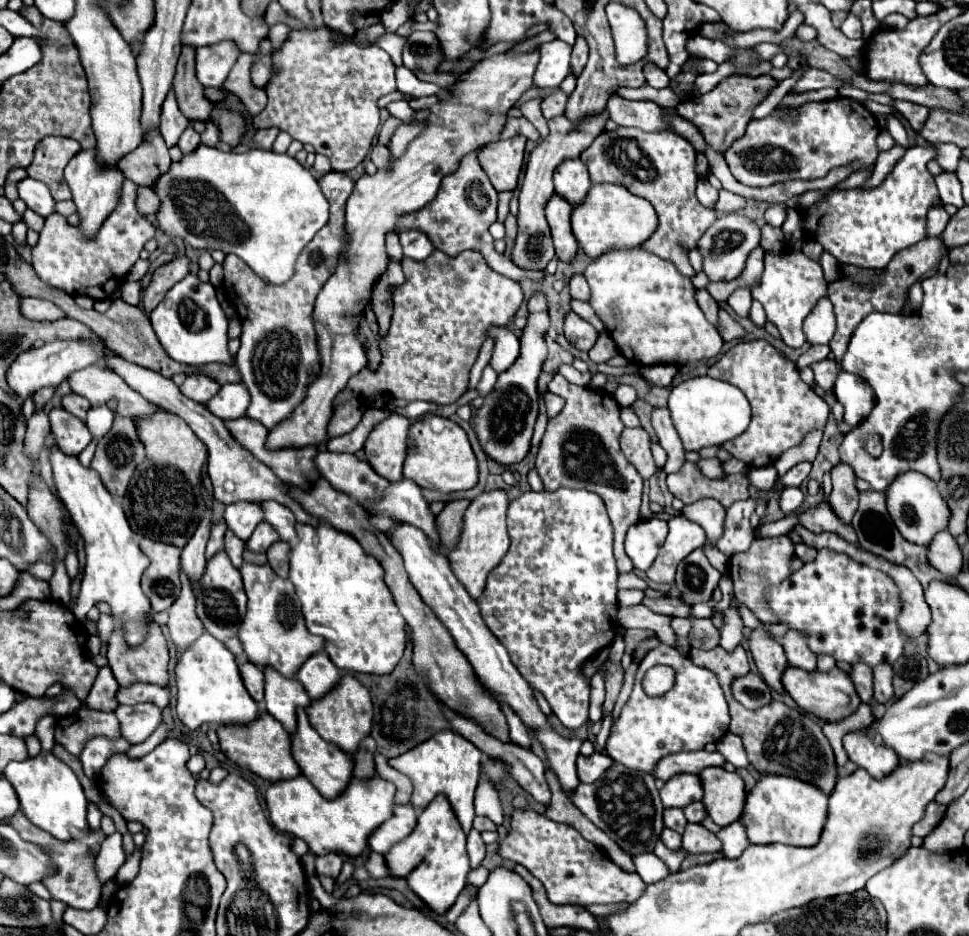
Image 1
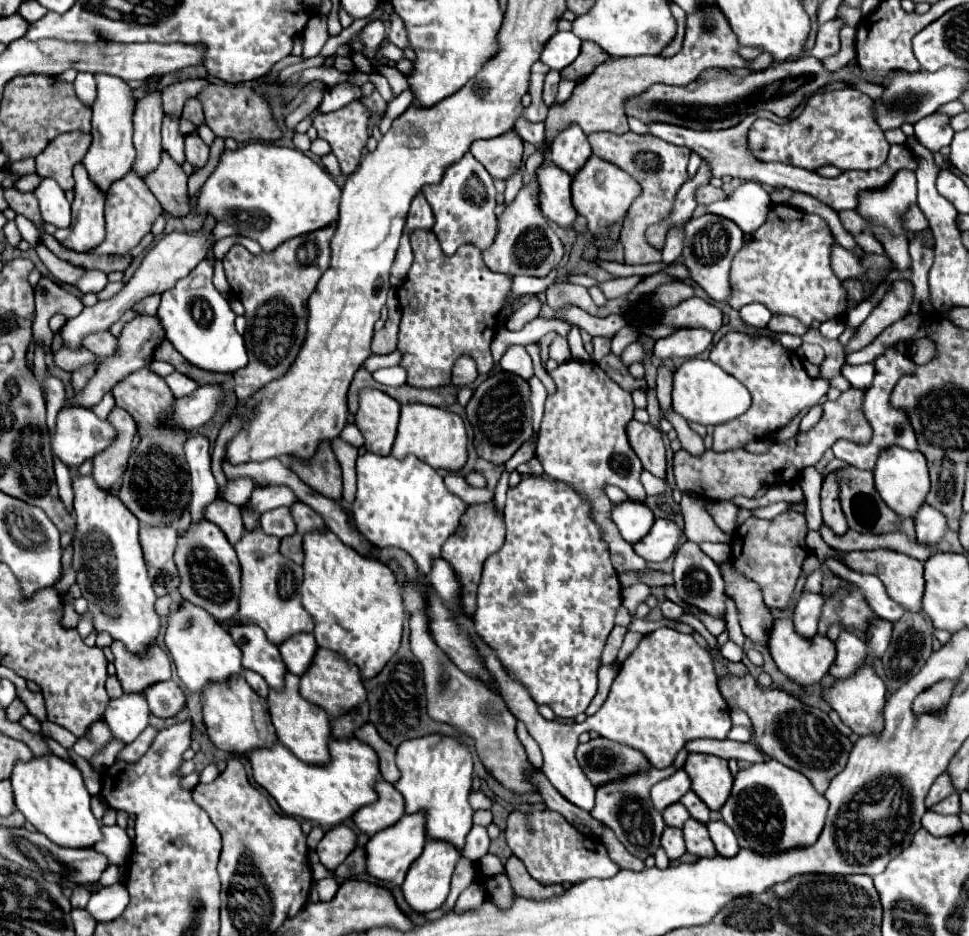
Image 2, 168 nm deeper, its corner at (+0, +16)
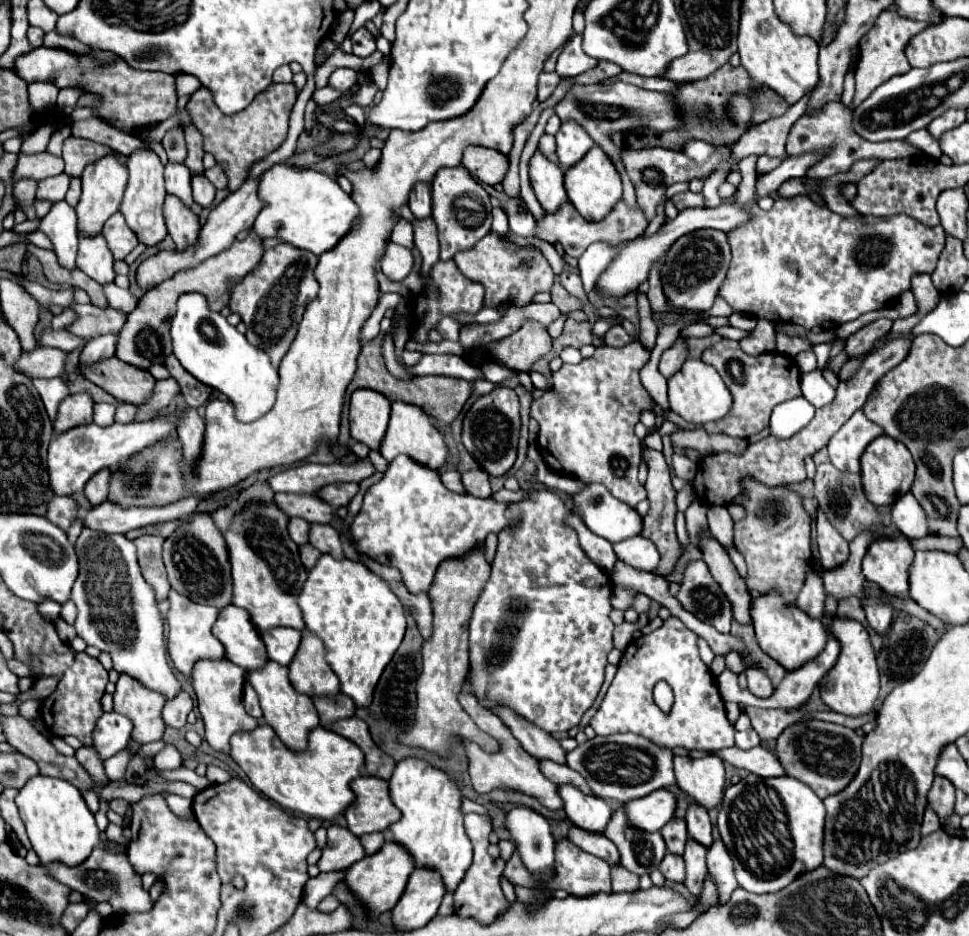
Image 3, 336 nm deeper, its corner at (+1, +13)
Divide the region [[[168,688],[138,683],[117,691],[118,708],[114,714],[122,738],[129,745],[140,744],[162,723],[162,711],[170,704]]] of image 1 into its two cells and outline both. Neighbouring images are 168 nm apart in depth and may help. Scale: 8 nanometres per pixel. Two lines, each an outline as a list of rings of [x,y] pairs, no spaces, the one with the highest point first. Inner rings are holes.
[[[138,683],[132,684],[132,687],[120,688],[119,691],[117,691],[116,697],[119,705],[151,703],[160,711],[163,711],[170,704],[169,693],[170,690],[162,686]]]
[[[151,703],[120,705],[114,711],[122,738],[129,745],[140,744],[162,723],[162,711]]]

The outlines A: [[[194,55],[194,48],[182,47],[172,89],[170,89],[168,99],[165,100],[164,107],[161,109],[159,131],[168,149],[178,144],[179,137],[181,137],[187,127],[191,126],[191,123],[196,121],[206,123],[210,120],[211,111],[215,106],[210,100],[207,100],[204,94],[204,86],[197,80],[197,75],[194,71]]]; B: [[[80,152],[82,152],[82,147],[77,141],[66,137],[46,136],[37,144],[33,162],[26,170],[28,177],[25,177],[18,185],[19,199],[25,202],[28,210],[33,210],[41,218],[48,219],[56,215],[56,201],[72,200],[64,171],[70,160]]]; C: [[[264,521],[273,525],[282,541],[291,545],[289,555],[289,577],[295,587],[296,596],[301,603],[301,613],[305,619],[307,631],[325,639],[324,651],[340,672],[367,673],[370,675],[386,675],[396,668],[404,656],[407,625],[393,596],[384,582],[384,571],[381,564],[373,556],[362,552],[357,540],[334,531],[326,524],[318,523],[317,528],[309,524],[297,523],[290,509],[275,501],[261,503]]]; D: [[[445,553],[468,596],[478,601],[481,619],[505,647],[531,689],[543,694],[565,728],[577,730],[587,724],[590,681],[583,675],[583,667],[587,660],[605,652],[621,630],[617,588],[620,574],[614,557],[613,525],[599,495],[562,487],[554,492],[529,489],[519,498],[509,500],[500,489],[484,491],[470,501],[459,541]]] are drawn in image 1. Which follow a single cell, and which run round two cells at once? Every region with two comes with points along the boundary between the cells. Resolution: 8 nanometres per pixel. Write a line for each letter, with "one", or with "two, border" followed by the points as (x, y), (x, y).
A: two, border (172, 88), (178, 109), (190, 123)
B: two, border (28, 177), (43, 182), (48, 187), (55, 201)
C: two, border (298, 523), (295, 526), (297, 542), (291, 547)
D: two, border (510, 500), (505, 512), (509, 547), (488, 573), (478, 600)

